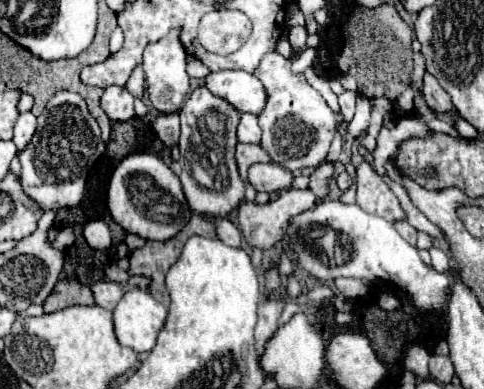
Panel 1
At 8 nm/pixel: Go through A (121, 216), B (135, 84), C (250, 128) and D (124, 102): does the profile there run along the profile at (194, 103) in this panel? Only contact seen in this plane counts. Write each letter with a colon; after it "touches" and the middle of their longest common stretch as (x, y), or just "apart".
A: touches (184, 195)
B: apart
C: touches (236, 128)
D: apart

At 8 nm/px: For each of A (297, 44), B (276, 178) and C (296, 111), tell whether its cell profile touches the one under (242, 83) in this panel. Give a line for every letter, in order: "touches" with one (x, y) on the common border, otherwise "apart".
A: apart
B: apart
C: touches (265, 91)

